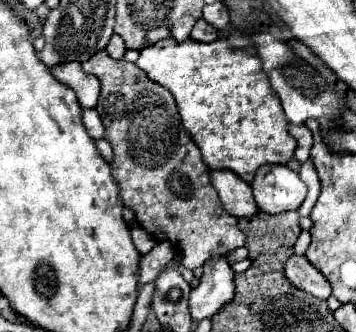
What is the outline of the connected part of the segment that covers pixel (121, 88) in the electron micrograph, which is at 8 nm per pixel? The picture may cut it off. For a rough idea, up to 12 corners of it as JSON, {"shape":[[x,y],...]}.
{"shape":[[100,50],[82,70],[122,204],[188,270],[244,244],[174,96]]}

